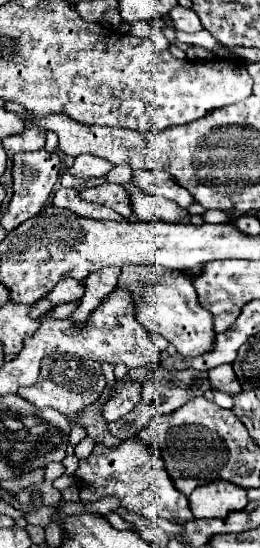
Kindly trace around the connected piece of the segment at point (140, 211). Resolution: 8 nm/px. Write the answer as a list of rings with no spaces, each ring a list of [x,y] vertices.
[[[128,181],[122,185],[130,197],[130,205],[134,215],[140,221],[164,221],[164,223],[182,223],[186,221],[186,213],[182,207],[178,207],[174,201],[168,201],[158,195],[148,195],[142,189],[134,185],[134,181]]]

